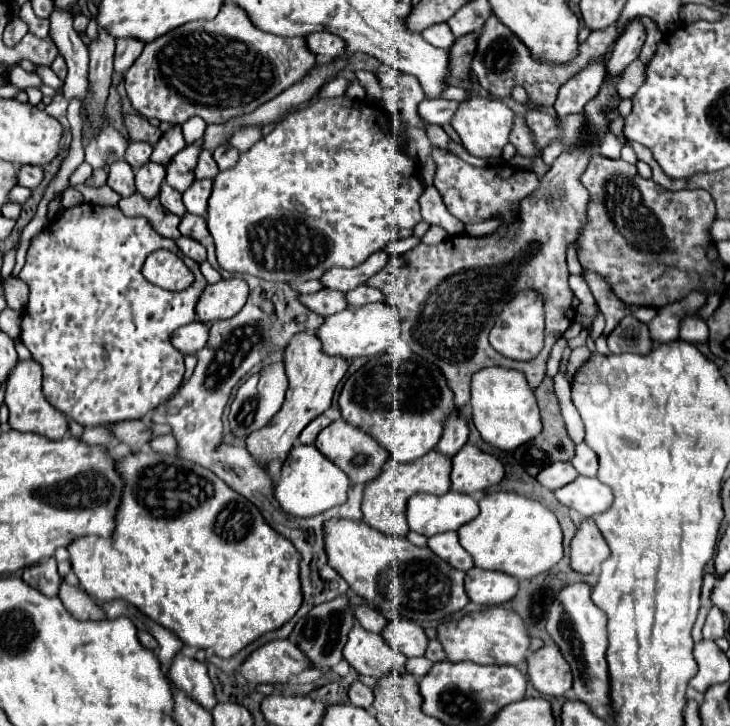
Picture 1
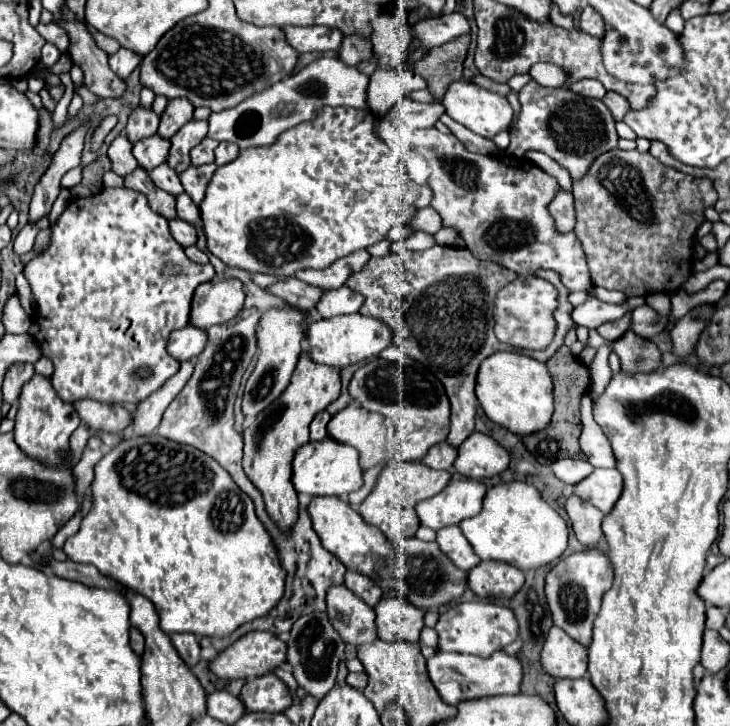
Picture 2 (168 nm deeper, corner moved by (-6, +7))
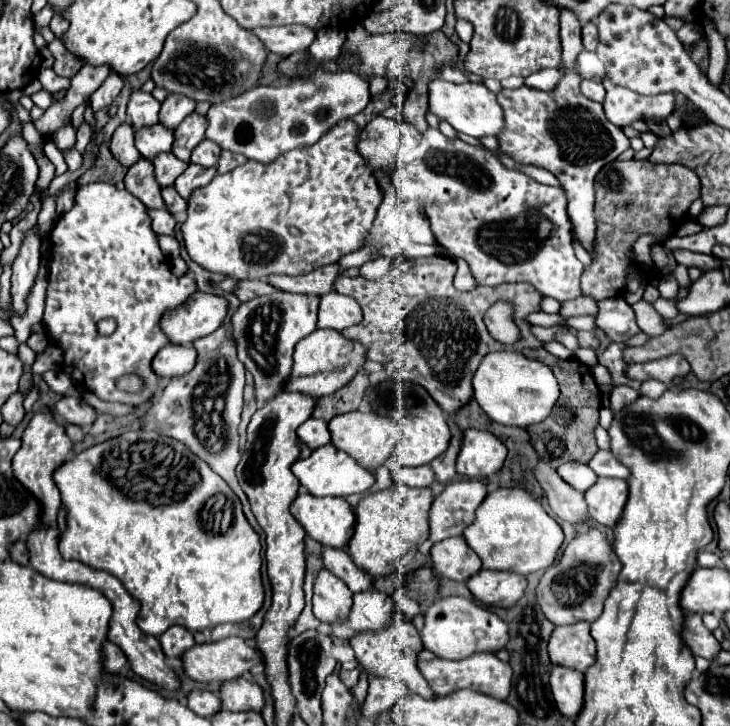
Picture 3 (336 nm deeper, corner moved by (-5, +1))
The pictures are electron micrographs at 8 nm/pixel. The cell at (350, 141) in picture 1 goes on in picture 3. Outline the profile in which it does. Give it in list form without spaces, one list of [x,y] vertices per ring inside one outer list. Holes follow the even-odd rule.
[[[342,120],[338,128],[330,128],[310,148],[290,150],[270,164],[248,160],[226,174],[216,174],[208,186],[192,192],[188,218],[182,224],[182,238],[190,258],[210,272],[234,276],[236,280],[252,280],[272,274],[300,276],[362,248],[370,232],[370,222],[384,200],[384,192],[374,176],[370,176],[366,160],[354,152],[358,130],[360,126],[354,120]]]

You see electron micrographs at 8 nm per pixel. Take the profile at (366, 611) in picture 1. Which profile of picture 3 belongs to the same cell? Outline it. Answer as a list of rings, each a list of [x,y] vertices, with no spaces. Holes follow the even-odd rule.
[[[324,548],[322,552],[326,568],[338,576],[352,592],[366,592],[374,588],[372,576],[364,574],[352,560],[346,550],[336,550],[336,548]]]

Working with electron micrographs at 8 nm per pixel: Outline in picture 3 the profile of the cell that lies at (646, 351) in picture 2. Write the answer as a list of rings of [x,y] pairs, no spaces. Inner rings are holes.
[[[614,386],[612,388],[612,394],[610,394],[610,406],[612,406],[612,412],[618,412],[620,408],[624,408],[626,404],[634,402],[638,398],[638,390],[630,388],[630,386]]]

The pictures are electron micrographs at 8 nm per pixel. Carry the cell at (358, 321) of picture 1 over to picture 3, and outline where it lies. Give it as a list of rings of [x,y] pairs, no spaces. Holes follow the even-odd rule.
[[[316,330],[296,344],[292,374],[284,388],[320,398],[348,384],[356,376],[356,372],[362,368],[364,362],[366,362],[366,350],[362,348],[362,344],[354,344],[354,340],[346,340],[342,332]]]

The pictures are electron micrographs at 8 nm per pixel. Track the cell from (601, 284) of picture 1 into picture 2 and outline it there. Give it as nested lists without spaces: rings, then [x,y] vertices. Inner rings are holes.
[[[629,314],[623,316],[621,320],[615,320],[615,322],[609,322],[609,324],[601,324],[601,326],[597,328],[597,332],[599,332],[605,340],[615,342],[617,338],[621,338],[621,336],[627,332],[627,322],[631,322],[631,316],[629,316]]]

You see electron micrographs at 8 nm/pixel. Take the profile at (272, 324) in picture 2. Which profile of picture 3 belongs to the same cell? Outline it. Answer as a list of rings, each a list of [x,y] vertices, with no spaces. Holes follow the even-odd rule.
[[[276,292],[242,302],[242,306],[232,316],[232,334],[238,344],[238,358],[254,376],[256,400],[260,404],[272,400],[278,392],[282,392],[290,376],[296,342],[316,330],[318,302],[318,296]]]

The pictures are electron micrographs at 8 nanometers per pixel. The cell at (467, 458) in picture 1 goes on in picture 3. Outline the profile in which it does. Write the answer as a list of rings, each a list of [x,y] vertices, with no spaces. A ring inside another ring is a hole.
[[[464,430],[462,448],[456,460],[456,472],[464,478],[478,480],[496,474],[506,460],[506,446],[490,432]]]

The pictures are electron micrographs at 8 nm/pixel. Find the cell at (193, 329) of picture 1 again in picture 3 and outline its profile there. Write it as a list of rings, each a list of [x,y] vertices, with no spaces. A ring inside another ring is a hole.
[[[166,344],[156,356],[154,356],[154,372],[164,378],[182,376],[194,368],[194,360],[198,358],[198,352],[194,352],[194,346],[182,346],[182,344]]]

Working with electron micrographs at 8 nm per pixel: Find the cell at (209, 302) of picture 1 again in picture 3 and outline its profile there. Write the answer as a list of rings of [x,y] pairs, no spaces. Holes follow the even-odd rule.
[[[194,292],[182,308],[162,318],[162,330],[174,344],[192,344],[194,340],[218,330],[228,314],[228,300],[218,294]]]

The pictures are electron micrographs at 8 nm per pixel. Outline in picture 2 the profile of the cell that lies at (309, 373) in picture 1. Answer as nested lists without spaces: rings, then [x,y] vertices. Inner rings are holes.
[[[303,352],[293,372],[291,384],[243,432],[243,472],[261,492],[265,510],[269,518],[279,526],[279,530],[291,530],[299,518],[299,500],[291,482],[291,460],[295,452],[309,442],[309,424],[315,414],[335,402],[339,390],[339,372],[331,370],[329,366],[319,366],[311,362]]]

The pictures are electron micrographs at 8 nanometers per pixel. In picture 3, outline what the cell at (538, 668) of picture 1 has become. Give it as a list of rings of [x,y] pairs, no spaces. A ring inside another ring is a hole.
[[[576,622],[572,626],[556,626],[548,642],[548,654],[554,666],[586,672],[596,660],[596,644],[590,636],[590,624]]]

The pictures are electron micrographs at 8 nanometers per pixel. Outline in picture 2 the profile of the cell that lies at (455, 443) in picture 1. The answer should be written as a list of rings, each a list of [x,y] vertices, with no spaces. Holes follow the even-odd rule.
[[[441,442],[439,446],[433,446],[427,452],[427,456],[421,458],[421,462],[433,470],[451,470],[455,458],[457,458],[457,450],[451,450],[451,446],[447,446],[447,442]]]

